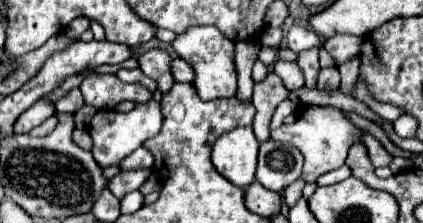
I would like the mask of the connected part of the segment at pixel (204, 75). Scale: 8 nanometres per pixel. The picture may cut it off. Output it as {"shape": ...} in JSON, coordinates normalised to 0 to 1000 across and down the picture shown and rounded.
{"shape":[[[468,112],[468,121],[449,121],[440,148],[421,157],[407,184],[407,211],[411,211],[411,229],[435,274],[459,291],[459,318],[463,318],[459,390],[468,399],[468,426],[482,453],[496,453],[496,444],[544,444],[544,435],[558,426],[563,336],[558,336],[558,300],[553,300],[553,184],[530,166],[506,121]]]}

